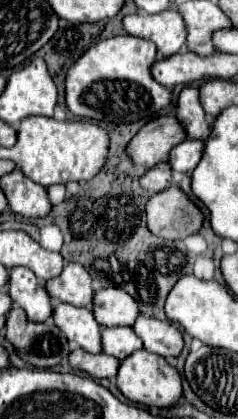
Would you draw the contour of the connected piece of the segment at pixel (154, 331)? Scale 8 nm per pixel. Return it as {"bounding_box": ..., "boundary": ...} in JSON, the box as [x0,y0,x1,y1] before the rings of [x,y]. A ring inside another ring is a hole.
{"bounding_box":[132,315,184,359],"boundary":[[[140,315],[140,321],[136,321],[132,329],[144,341],[146,351],[156,353],[164,359],[174,359],[184,349],[182,331],[170,321],[146,319]]]}

